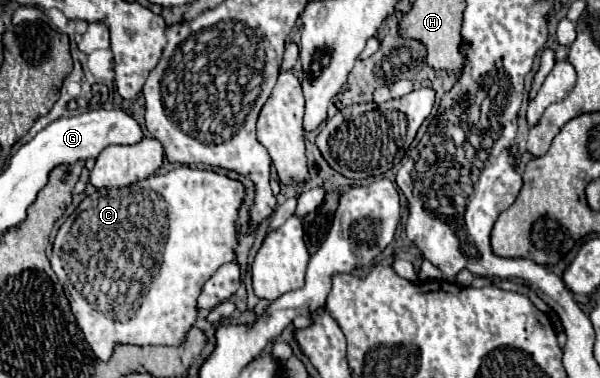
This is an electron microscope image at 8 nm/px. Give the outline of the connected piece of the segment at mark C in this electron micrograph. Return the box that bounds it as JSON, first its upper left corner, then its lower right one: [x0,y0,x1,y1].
[51,165,245,361]

